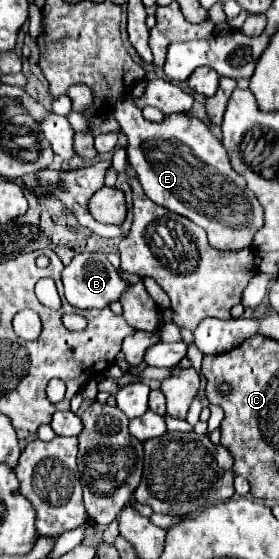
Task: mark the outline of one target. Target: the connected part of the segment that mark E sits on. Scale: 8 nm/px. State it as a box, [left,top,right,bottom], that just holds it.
[111,96,263,248]

